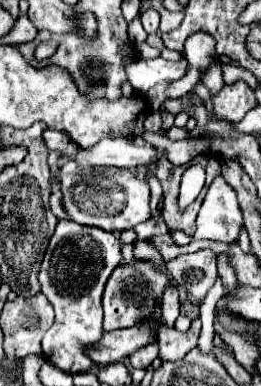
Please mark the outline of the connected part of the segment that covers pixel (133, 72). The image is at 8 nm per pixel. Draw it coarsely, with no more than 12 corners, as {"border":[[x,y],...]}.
{"border":[[161,56],[126,65],[136,93],[146,95],[162,81],[178,81],[186,59]]}

